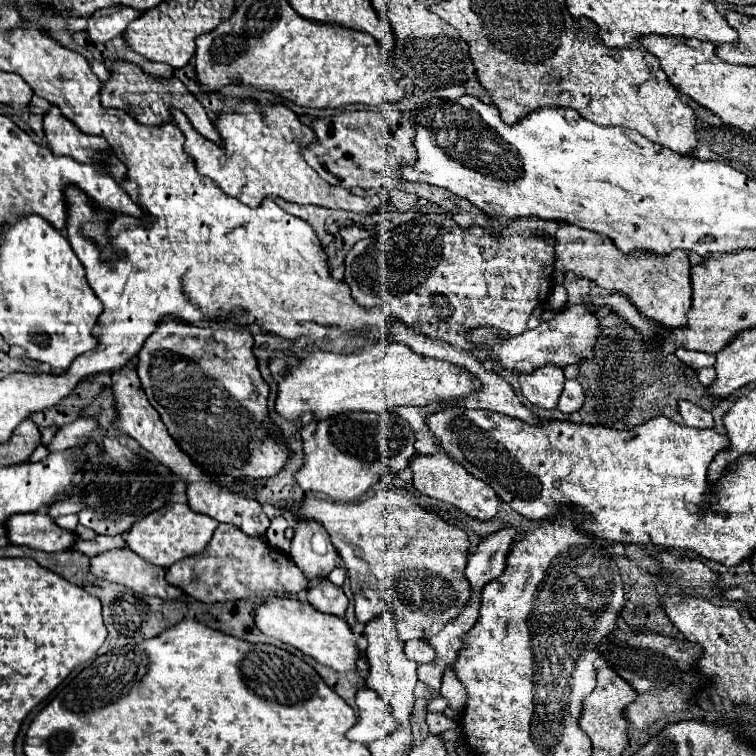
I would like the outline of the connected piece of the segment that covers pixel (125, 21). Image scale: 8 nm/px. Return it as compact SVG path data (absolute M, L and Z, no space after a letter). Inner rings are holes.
M110 6L100 14L92 14L88 18L88 34L94 42L108 42L114 36L122 34L126 26L140 16L138 10L130 6Z

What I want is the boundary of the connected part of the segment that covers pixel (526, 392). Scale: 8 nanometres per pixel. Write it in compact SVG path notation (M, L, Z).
M544 366L532 374L520 374L518 382L522 396L532 406L554 410L564 388L564 374L558 366Z

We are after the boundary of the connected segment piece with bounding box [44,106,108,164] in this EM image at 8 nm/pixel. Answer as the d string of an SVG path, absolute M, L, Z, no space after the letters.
M50 106L50 110L44 116L44 132L46 140L50 144L50 150L56 156L70 156L76 162L90 162L90 156L98 148L108 148L106 140L100 136L86 136L84 132L78 132L62 112L58 112L58 106Z

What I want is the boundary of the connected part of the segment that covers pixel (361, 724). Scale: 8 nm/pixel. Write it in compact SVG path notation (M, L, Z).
M360 688L356 692L356 704L360 716L358 722L346 734L350 736L350 740L370 744L398 728L396 720L392 718L390 704L386 704L386 700L382 700L382 696L374 692L374 688Z

